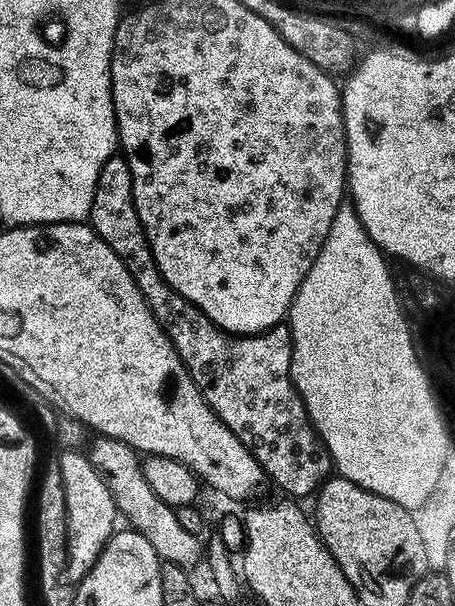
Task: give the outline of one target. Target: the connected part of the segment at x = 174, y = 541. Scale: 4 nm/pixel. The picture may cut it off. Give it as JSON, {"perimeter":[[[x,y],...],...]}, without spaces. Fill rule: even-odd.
{"perimeter":[[[104,436],[94,437],[94,442],[87,449],[89,462],[99,472],[99,476],[107,484],[111,496],[117,505],[118,515],[125,518],[130,527],[139,531],[155,548],[158,558],[162,562],[174,562],[177,566],[185,566],[197,558],[197,553],[202,553],[203,546],[199,543],[198,535],[186,532],[179,524],[177,511],[168,506],[155,494],[151,485],[147,482],[142,470],[142,455],[132,450],[126,442],[118,438],[107,438]]]}

